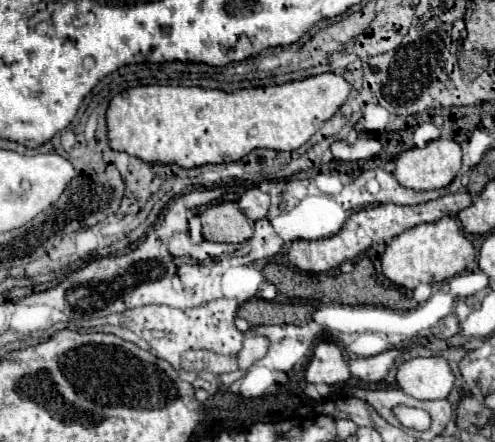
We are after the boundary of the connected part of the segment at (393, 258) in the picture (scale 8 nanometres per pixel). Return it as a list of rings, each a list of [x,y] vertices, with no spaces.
[[[442,216],[438,222],[420,224],[394,236],[382,254],[382,274],[392,284],[414,290],[422,282],[434,284],[460,274],[470,262],[474,262],[474,258],[476,250],[468,234],[458,226],[458,220],[454,216]]]

